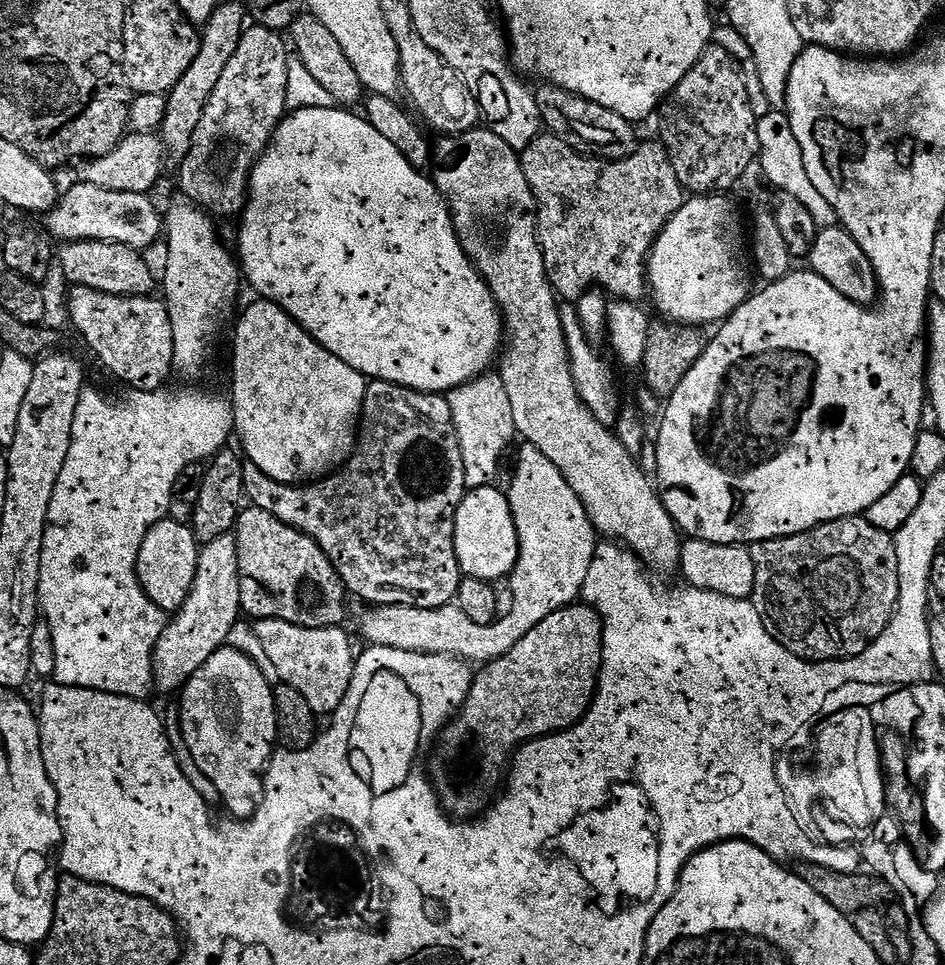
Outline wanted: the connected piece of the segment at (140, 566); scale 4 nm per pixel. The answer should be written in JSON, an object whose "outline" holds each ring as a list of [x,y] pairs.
{"outline":[[[167,518],[157,522],[150,534],[142,538],[142,550],[138,550],[136,573],[142,590],[166,614],[175,614],[186,602],[198,574],[198,558],[202,545],[196,540],[188,524],[179,524]]]}

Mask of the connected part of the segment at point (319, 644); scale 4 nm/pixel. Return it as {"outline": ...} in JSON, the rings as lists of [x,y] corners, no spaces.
{"outline":[[[257,620],[254,629],[267,656],[274,661],[281,681],[294,686],[294,690],[298,690],[298,694],[302,694],[302,698],[306,698],[306,702],[310,702],[310,710],[314,710],[317,717],[331,717],[332,713],[338,710],[338,706],[342,706],[342,698],[346,698],[346,690],[350,690],[350,682],[356,669],[356,656],[354,651],[352,652],[352,640],[343,632],[345,629],[340,626],[303,628],[281,620]]]}

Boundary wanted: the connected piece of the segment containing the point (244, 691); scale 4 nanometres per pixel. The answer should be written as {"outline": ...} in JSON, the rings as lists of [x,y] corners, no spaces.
{"outline":[[[225,646],[219,648],[214,654],[210,654],[210,658],[206,658],[204,665],[190,677],[178,696],[181,732],[182,737],[185,739],[186,746],[190,748],[190,753],[194,756],[194,760],[198,764],[199,769],[202,770],[203,774],[206,774],[207,778],[210,778],[210,781],[214,782],[214,786],[218,788],[220,804],[223,805],[223,807],[228,807],[227,815],[237,820],[250,819],[258,810],[258,806],[264,797],[264,774],[268,767],[269,760],[272,759],[274,745],[277,743],[276,715],[274,714],[274,694],[272,690],[273,685],[268,684],[266,678],[262,678],[262,670],[258,670],[258,666],[254,666],[254,662],[250,658],[246,658],[246,654],[242,654],[238,650]]]}

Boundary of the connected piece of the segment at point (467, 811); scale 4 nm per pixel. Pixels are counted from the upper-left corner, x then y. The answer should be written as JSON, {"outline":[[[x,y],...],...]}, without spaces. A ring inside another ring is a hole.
{"outline":[[[583,602],[568,604],[550,614],[550,618],[542,618],[542,622],[538,622],[538,626],[534,626],[534,630],[530,630],[514,650],[487,661],[486,666],[475,673],[466,702],[444,725],[435,741],[436,757],[432,760],[430,779],[440,797],[441,808],[461,822],[483,817],[493,803],[492,792],[499,793],[505,783],[516,749],[529,740],[573,728],[592,707],[603,663],[604,623],[595,607]]]}

